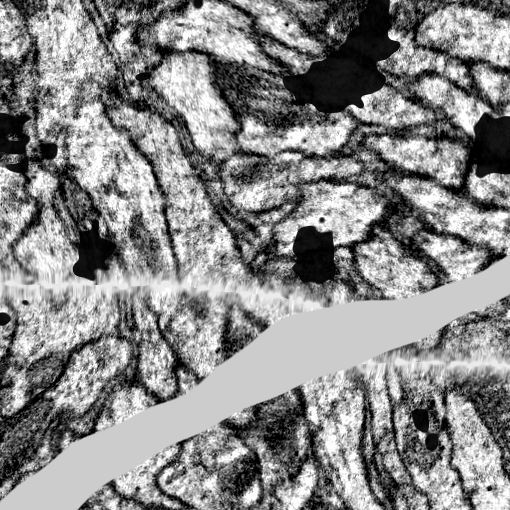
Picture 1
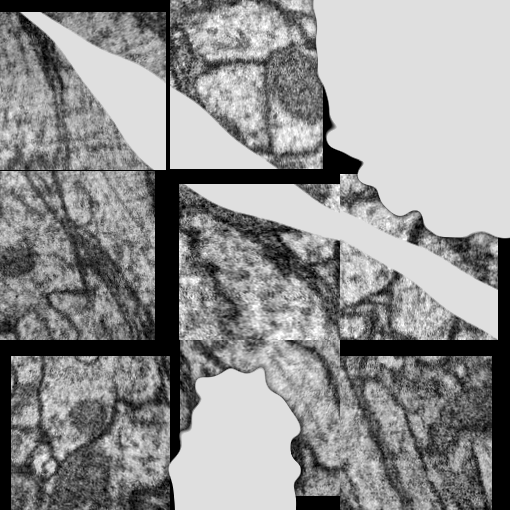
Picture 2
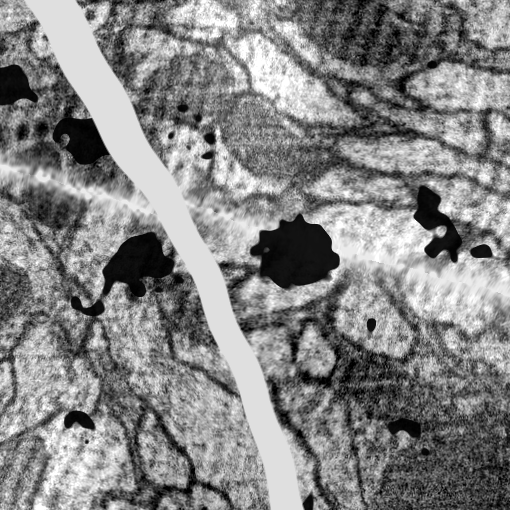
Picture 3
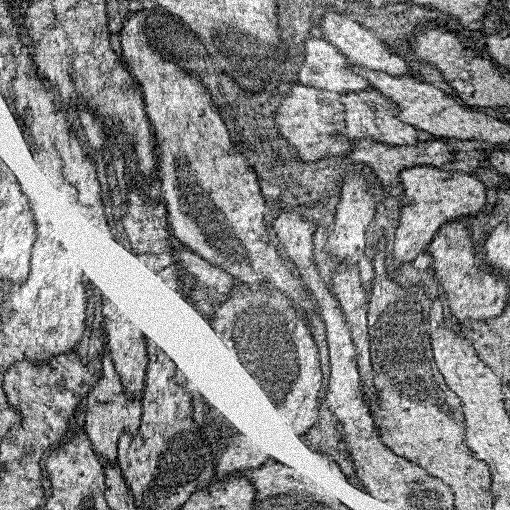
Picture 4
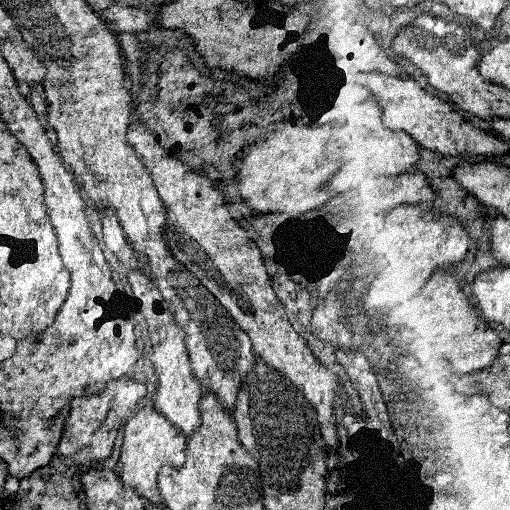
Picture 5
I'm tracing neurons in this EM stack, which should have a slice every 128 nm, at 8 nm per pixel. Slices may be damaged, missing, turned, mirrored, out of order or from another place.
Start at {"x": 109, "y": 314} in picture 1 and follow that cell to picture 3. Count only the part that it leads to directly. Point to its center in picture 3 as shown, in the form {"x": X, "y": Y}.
{"x": 50, "y": 380}

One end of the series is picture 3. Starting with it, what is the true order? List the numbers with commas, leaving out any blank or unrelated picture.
3, 2, 1, 5, 4

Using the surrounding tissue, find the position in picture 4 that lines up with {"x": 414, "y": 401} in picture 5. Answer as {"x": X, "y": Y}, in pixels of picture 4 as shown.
{"x": 398, "y": 344}

